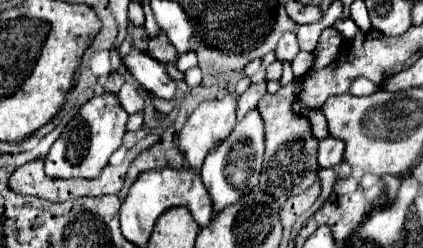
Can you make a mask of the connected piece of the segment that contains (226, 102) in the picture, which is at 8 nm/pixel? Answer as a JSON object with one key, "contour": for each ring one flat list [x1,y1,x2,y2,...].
{"contour":[[224,89,216,99,208,99,204,103,200,103,194,109,194,113,190,115,190,119,186,121,186,125,182,127,180,149,182,149,188,165,194,167,196,171,200,169,206,153,210,149,214,149,224,137,228,137,228,133,232,133,232,129,236,125,236,101,238,101,238,95,234,91]]}

